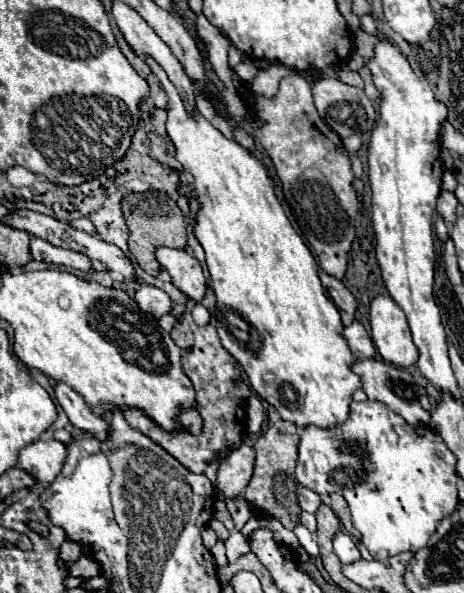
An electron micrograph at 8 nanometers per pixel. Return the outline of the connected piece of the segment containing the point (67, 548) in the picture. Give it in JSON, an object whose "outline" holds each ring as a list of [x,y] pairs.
{"outline":[[[65,540],[60,547],[59,562],[76,561],[82,556],[82,550],[86,548],[81,543]]]}

